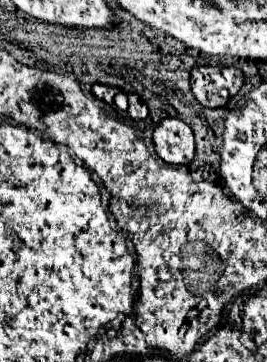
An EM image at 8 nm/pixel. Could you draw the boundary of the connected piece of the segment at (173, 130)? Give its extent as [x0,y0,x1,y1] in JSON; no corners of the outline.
[154,118,194,164]

